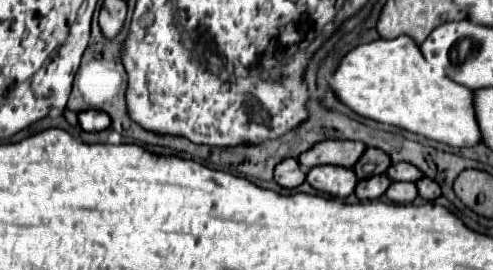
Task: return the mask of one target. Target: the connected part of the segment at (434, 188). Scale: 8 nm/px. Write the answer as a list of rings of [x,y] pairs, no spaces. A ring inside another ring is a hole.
[[[422,177],[420,181],[416,181],[416,185],[418,185],[418,191],[420,191],[420,197],[424,197],[428,201],[434,201],[436,197],[442,195],[440,185],[436,181],[430,181],[428,177]]]

